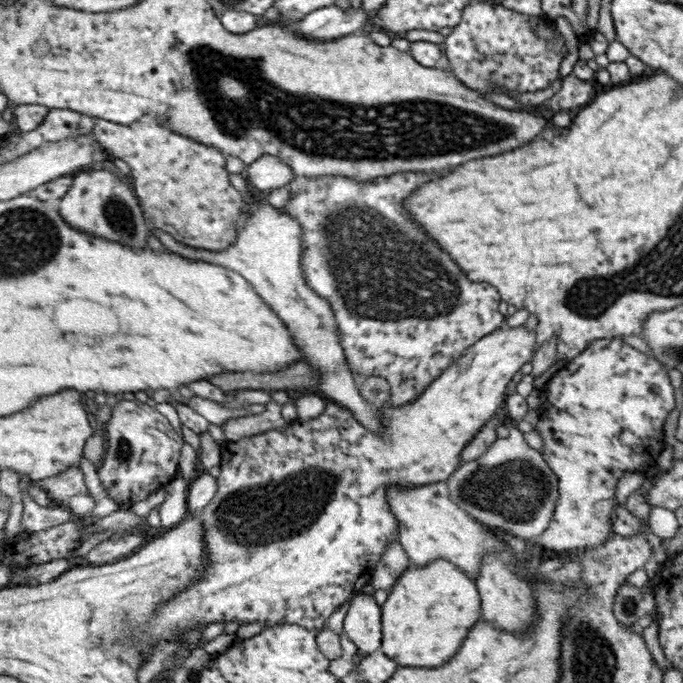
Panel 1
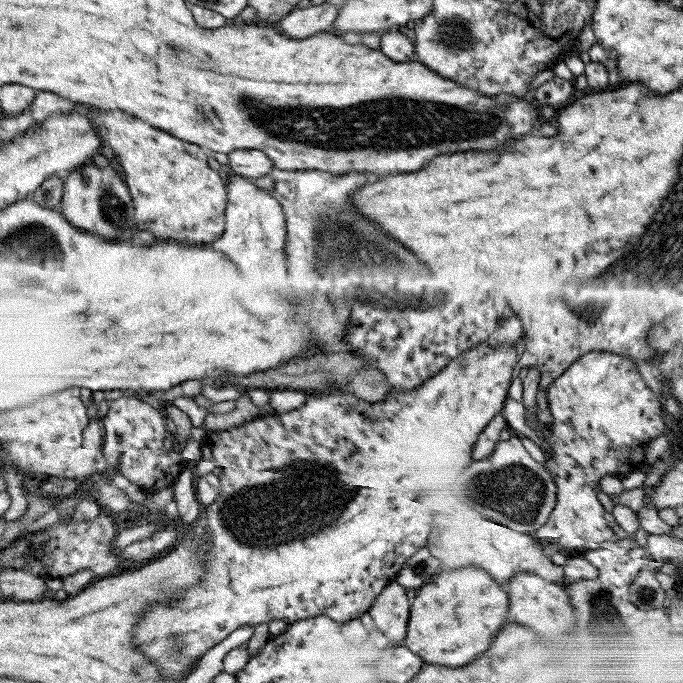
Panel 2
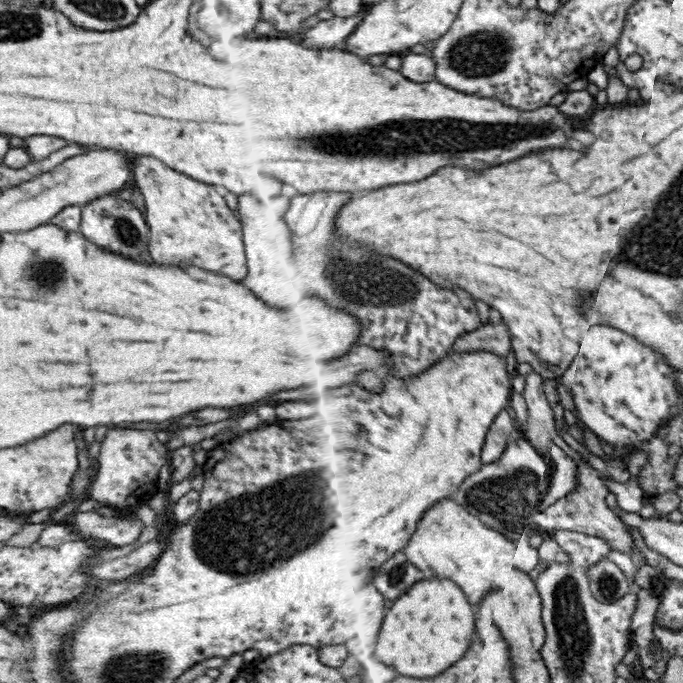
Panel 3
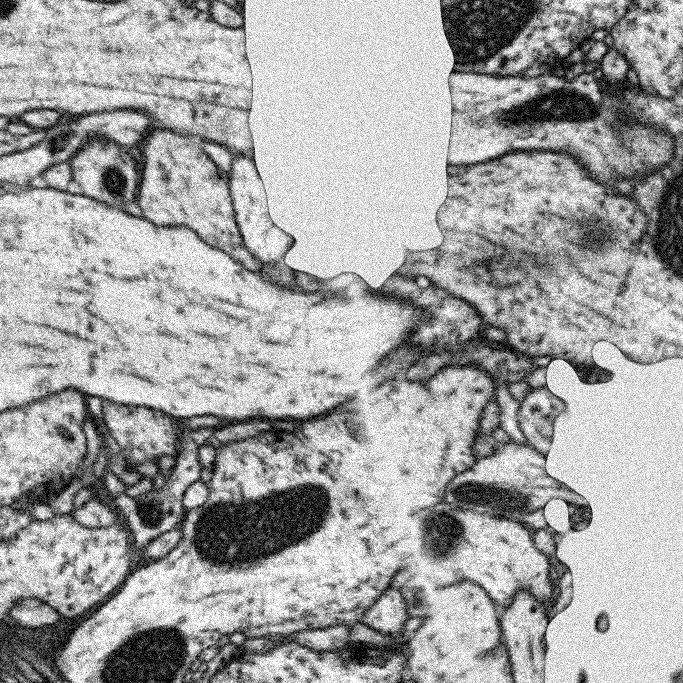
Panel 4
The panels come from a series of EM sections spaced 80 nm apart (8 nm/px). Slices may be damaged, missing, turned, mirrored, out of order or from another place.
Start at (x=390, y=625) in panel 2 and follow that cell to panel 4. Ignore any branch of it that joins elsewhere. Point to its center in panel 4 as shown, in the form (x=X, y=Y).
(x=389, y=615)

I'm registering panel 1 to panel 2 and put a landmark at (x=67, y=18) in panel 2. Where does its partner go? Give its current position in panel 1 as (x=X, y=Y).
(x=92, y=43)

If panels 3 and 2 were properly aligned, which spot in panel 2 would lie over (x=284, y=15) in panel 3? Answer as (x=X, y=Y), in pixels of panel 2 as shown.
(x=274, y=0)

